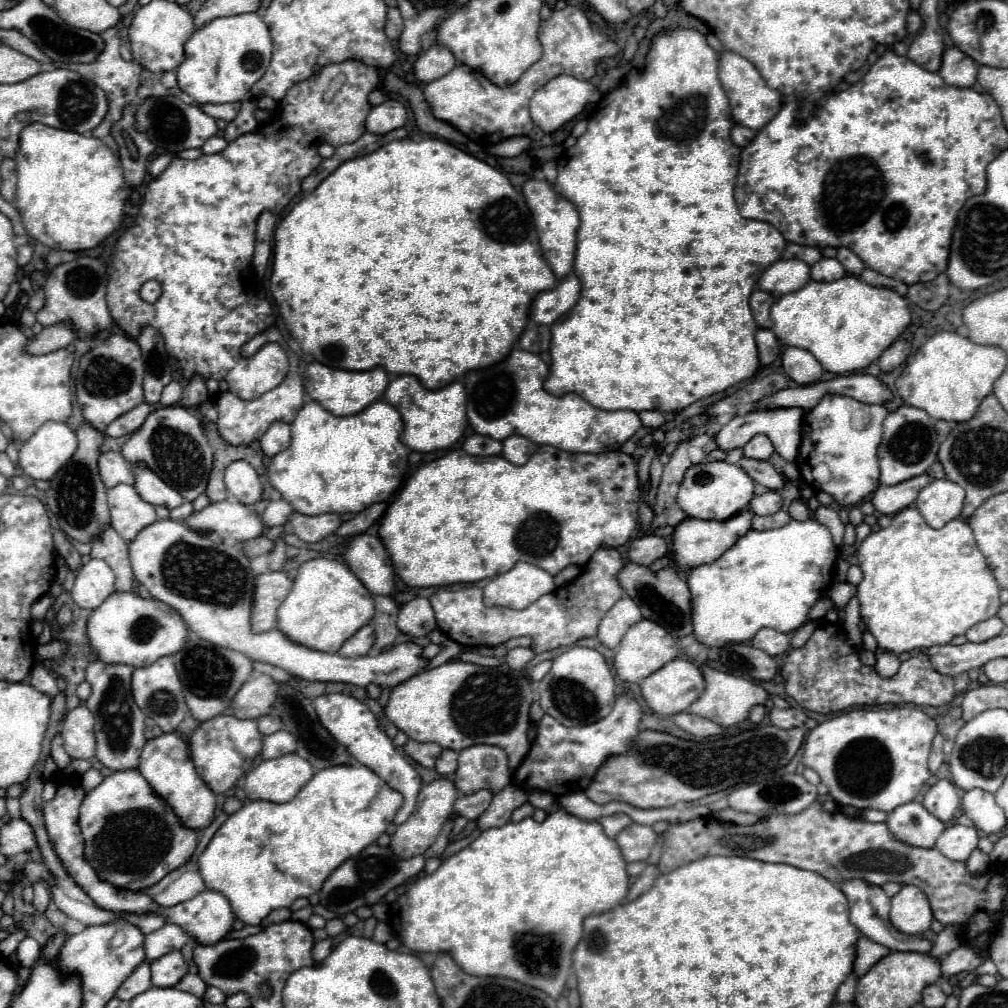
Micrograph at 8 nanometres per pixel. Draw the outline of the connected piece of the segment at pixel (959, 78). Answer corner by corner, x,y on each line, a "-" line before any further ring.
952,47
946,49
942,57
942,67
940,67
940,77
952,87
972,87
976,83
978,75
978,65
972,61
966,53
960,49

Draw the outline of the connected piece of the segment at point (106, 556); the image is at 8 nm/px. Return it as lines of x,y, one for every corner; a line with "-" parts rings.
108,525
98,539
92,541
92,553
90,557
104,559
114,575
116,575
116,589
118,591
130,591
134,585
130,561
128,561
128,543

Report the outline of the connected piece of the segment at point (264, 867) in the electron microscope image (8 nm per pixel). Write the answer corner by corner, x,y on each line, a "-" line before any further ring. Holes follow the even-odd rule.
350,763
320,769
292,801
248,801
240,811
230,815
198,857
202,879
208,889
220,889
220,893
232,901
232,909
236,909
238,919
242,919
246,925
260,925
270,911
290,907
298,897
310,897
318,893
320,885
324,885
328,875
338,865
372,845
386,831
388,823
402,807
402,801
402,793
392,789
366,765
-
278,857
294,857
294,867
302,867
302,879
282,873
276,865

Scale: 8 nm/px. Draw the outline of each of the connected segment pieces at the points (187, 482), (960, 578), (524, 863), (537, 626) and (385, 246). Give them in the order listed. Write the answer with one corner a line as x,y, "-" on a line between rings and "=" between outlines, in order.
182,405
160,407
152,411
146,417
144,425
134,431
122,445
122,457
132,465
144,463
186,501
192,501
204,493
208,473
212,469
212,449
206,441
204,429
200,427
200,419
=
906,507
892,517
890,527
870,533
860,543
858,563
864,571
864,579
856,593
860,599
860,615
868,631
876,637
878,647
896,655
950,643
956,635
964,635
972,625
994,617
1002,607
994,573
976,545
970,525
962,519
952,519
944,527
934,529
924,523
916,507
=
532,791
528,797
544,797
542,809
546,811
546,819
542,823
538,823
534,819
522,819
518,823
508,823
504,827
486,829
468,847
464,847
456,855
448,857
432,875
422,875
420,879
416,879
410,885
410,889
398,899
398,909
400,909
400,935
398,937
400,937
404,947
408,947
410,951
416,951
416,953
440,953
440,951
450,953
454,957
454,961
466,973
472,973
476,977
508,977
508,979
524,983
524,985
532,985
532,987
548,993
552,999
558,999
564,991
566,979
568,979
570,969
572,969
572,951
578,945
578,941
582,939
584,919
588,915
596,915
596,913
604,913
604,911
612,909
614,905
618,905
626,897
628,873
626,873
626,861
620,853
618,843
604,833
604,829
598,821
584,821
584,819
578,819
578,817
566,813
556,803
556,797
552,797
550,793
=
598,549
590,561
584,565
582,573
570,581
568,585
564,587
558,587
556,591
540,597
538,601
534,601
532,605
528,605
526,609
510,609
510,607
486,607
484,601
482,601
482,589
476,587
476,585
470,585
470,587
464,587
464,589
440,589
436,591
432,597
430,597
430,603
432,603
432,609
434,609
434,615
436,615
436,623
440,627
440,631
458,641
460,645
464,647
494,647
494,645
500,645
512,637
530,637
532,639
532,645
530,649
534,653
544,653
544,651
552,651
556,647
568,647
572,643
576,643
578,639
584,639
584,637
594,637
596,631
598,631
598,625
602,621
602,617
608,613
608,609
624,595
624,589
620,587
618,583
618,571
624,567
624,559
622,555
616,551
616,549
=
430,137
422,141
390,141
370,155
344,161
280,220
274,233
270,291
286,329
300,343
304,353
312,355
318,363
346,371
368,371
382,367
392,375
414,375
428,389
442,389
444,385
452,383
454,377
502,361
526,327
528,309
534,295
554,289
556,277
548,263
542,259
538,235
532,225
534,223
528,205
524,205
524,197
512,187
506,175
488,163
460,151
444,139

